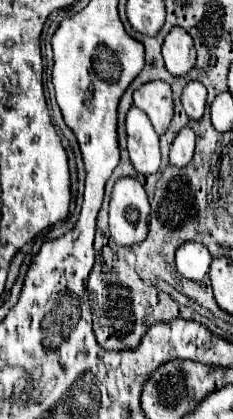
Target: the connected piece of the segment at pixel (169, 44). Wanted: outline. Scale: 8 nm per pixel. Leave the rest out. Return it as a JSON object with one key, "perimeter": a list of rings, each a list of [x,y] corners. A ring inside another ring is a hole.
{"perimeter":[[[172,28],[162,44],[162,56],[172,76],[184,76],[194,68],[196,48],[184,28]]]}

